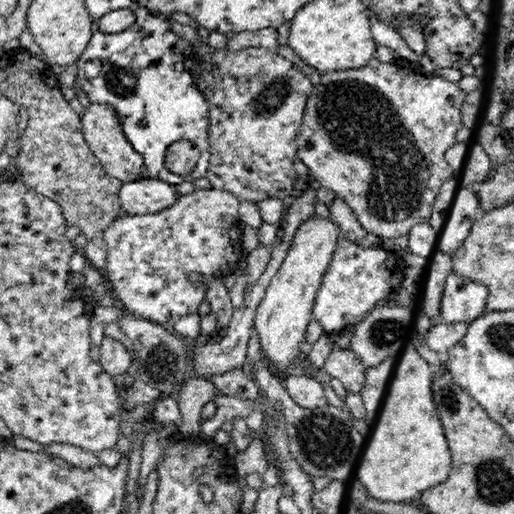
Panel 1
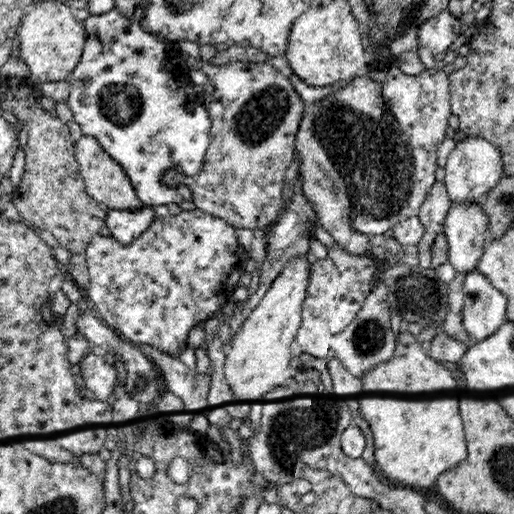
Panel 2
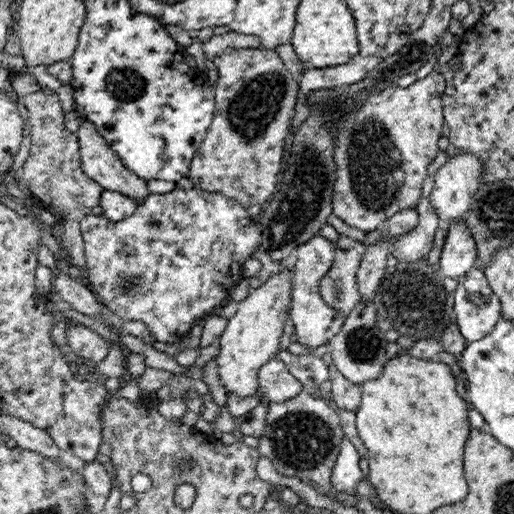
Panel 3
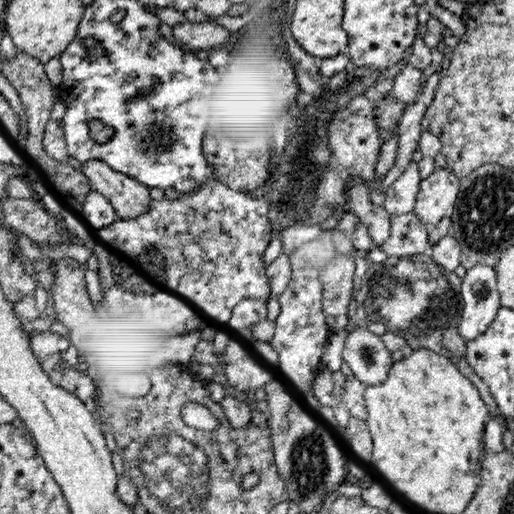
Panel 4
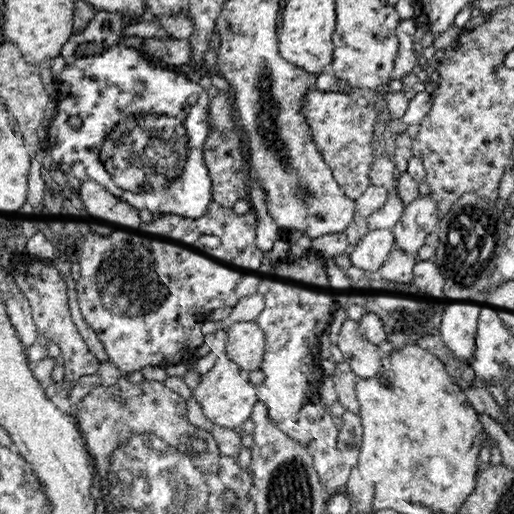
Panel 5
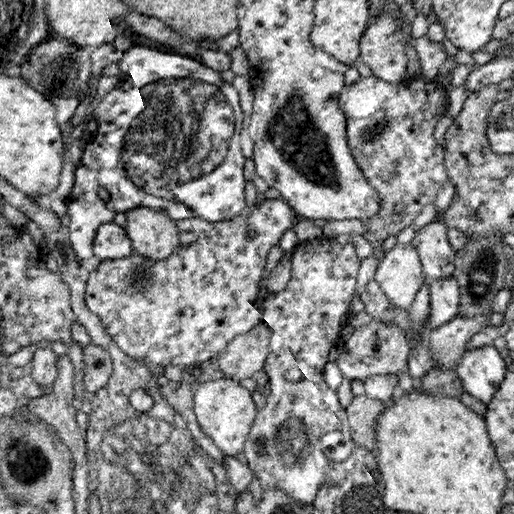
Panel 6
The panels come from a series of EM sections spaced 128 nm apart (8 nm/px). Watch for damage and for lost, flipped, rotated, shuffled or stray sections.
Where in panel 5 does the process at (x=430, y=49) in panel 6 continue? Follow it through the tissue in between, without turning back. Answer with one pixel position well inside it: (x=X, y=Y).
(x=406, y=60)

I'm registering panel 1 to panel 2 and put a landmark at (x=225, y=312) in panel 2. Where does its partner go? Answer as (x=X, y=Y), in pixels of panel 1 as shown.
(x=235, y=292)

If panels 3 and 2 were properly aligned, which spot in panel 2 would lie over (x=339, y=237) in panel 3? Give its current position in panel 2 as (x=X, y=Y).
(x=338, y=262)

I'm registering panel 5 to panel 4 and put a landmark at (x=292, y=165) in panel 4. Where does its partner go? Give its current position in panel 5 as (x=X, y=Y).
(x=279, y=181)

